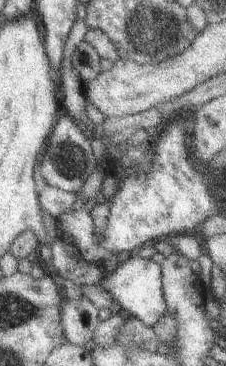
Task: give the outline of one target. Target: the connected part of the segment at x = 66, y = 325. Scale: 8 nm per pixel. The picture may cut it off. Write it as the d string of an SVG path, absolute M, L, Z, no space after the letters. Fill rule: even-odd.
M83 295L77 299L64 299L60 318L67 342L74 346L85 346L87 342L90 342L100 321L98 312L99 309L96 309Z

